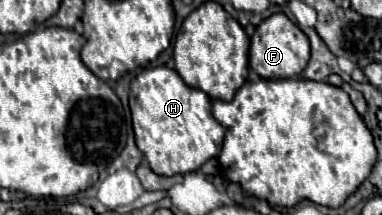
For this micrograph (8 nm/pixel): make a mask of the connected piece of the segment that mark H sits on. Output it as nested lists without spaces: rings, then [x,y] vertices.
[[[167,66],[143,70],[133,82],[129,90],[129,108],[131,110],[131,124],[135,132],[137,148],[145,154],[151,170],[159,176],[175,176],[199,170],[207,160],[215,158],[223,146],[223,126],[215,122],[211,114],[211,100],[201,90],[189,88],[175,70]]]

